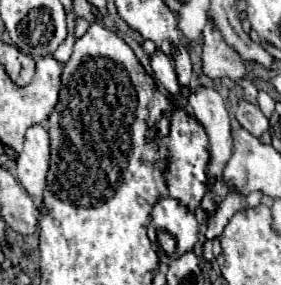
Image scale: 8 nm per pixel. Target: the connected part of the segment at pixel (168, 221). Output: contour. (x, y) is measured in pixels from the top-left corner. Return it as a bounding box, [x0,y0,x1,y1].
[148,197,198,255]

